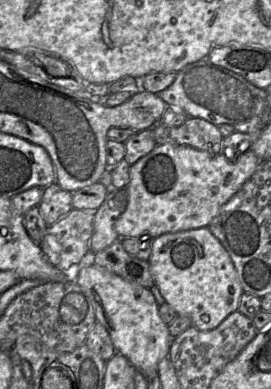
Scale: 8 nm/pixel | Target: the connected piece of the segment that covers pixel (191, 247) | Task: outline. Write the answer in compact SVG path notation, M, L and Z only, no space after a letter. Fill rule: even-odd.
M208 227L167 233L155 238L149 264L154 283L166 303L177 312L179 317L189 318L192 326L198 330L213 330L230 314L238 311L244 290L229 253Z

